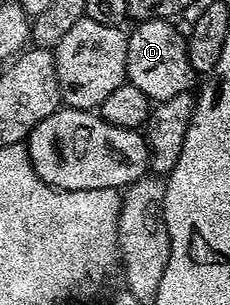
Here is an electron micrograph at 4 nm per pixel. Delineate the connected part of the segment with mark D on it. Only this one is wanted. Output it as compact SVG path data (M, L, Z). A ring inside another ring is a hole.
M144 20L129 34L126 81L138 87L154 103L190 91L197 79L197 73L191 68L189 55L186 54L186 39L174 26L172 21Z

